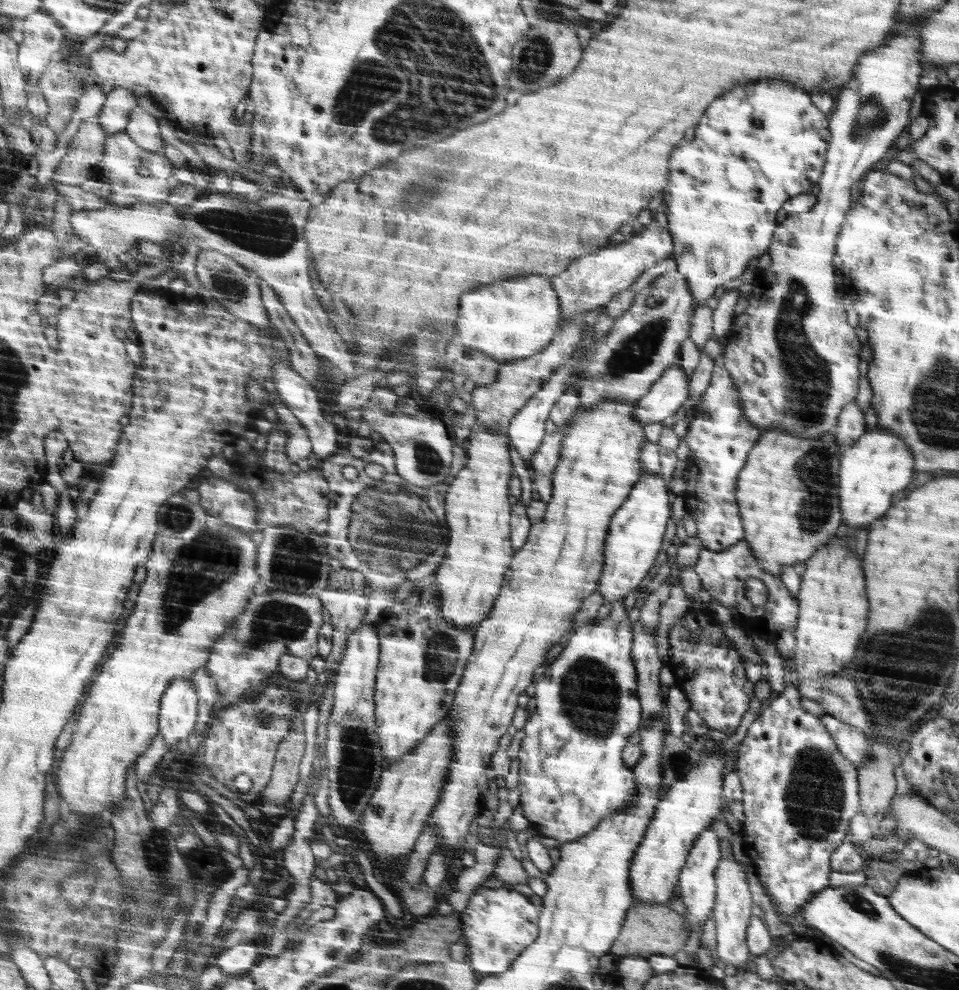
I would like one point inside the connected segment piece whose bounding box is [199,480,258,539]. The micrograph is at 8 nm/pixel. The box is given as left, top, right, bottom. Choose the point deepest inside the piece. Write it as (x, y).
(221, 498)

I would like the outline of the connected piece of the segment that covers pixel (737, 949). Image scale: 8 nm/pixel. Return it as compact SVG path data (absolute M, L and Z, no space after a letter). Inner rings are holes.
M721 857L715 874L715 905L713 916L716 922L716 954L725 964L732 964L738 970L744 967L750 958L746 942L746 931L752 917L752 897L748 887L746 868L741 867L734 857Z

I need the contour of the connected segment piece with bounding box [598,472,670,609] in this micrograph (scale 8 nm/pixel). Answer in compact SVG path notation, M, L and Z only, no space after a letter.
M646 472L636 485L633 486L628 500L624 502L618 514L614 513L614 526L609 526L610 546L606 546L606 578L602 578L602 590L598 590L604 599L605 609L610 604L622 601L632 588L636 588L652 568L664 530L670 518L670 506L668 506L668 490L664 480L653 472Z

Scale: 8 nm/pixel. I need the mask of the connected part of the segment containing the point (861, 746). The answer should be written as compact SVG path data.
M828 713L821 717L822 723L828 728L828 732L836 740L838 749L852 764L860 766L871 756L871 744L866 736L856 727L842 722Z

